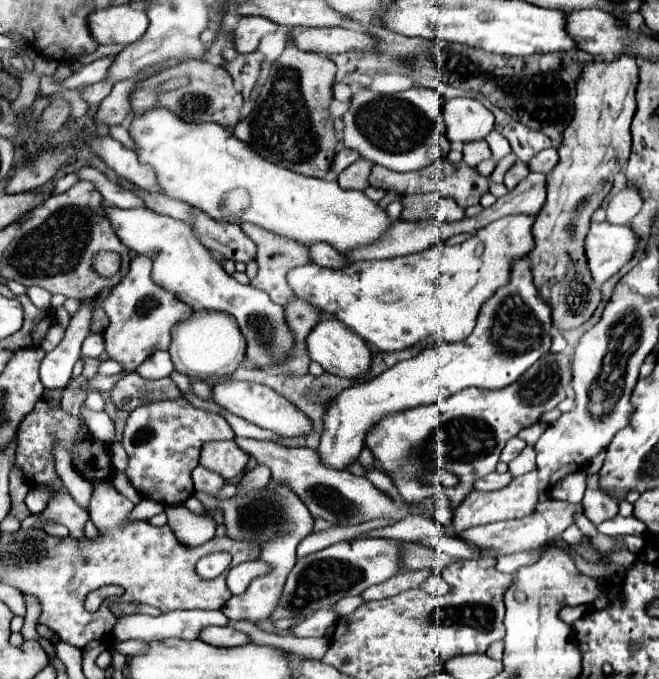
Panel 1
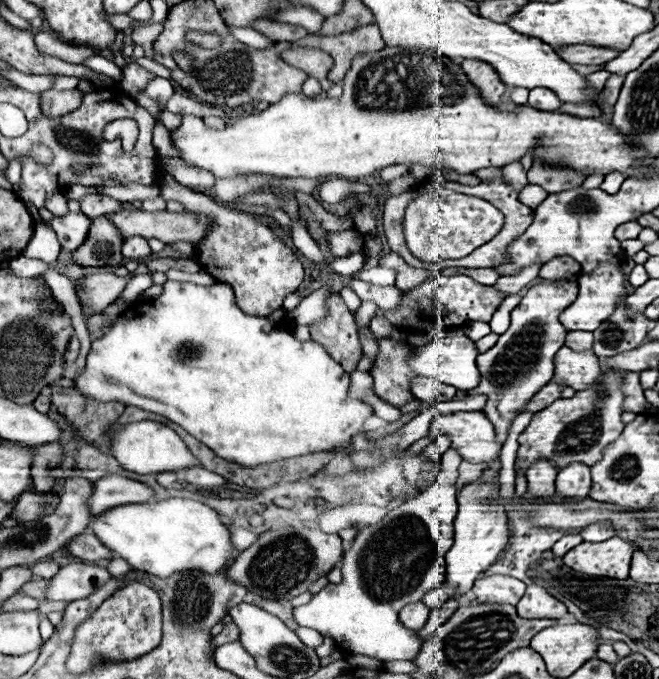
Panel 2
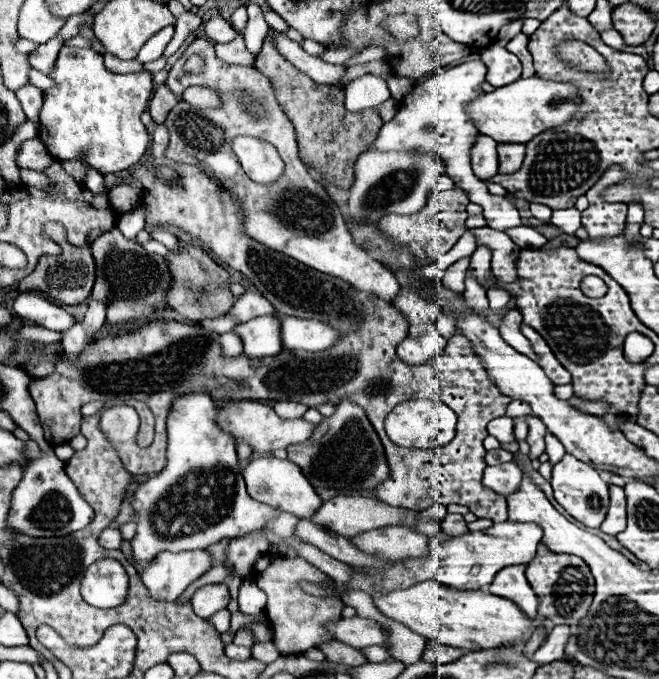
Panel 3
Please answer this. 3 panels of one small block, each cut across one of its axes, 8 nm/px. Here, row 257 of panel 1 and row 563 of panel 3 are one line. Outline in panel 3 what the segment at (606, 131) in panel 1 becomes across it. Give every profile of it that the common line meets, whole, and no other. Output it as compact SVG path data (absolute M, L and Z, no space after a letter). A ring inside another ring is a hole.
M540 544L536 558L526 566L526 578L540 600L538 614L548 618L550 622L576 626L578 620L588 614L594 596L594 578L584 560L580 560L578 556L554 554L544 544Z

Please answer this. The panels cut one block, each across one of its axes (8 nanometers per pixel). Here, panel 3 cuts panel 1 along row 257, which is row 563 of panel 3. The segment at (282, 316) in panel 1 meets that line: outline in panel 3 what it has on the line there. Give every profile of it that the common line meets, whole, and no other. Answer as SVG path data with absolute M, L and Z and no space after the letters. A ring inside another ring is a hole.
M164 550L138 574L154 600L174 602L196 578L200 578L210 568L212 568L212 556L206 550L188 550L188 552L178 552L178 554Z

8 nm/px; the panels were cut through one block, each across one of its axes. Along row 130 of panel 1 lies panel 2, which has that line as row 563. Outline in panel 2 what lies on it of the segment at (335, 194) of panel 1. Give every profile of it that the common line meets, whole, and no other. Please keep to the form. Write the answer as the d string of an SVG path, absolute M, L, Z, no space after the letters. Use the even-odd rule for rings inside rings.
M168 498L144 504L126 504L100 514L90 530L102 540L104 546L128 560L136 570L168 578L182 570L200 570L204 574L216 574L232 562L232 540L226 524L220 522L220 514L188 498Z

